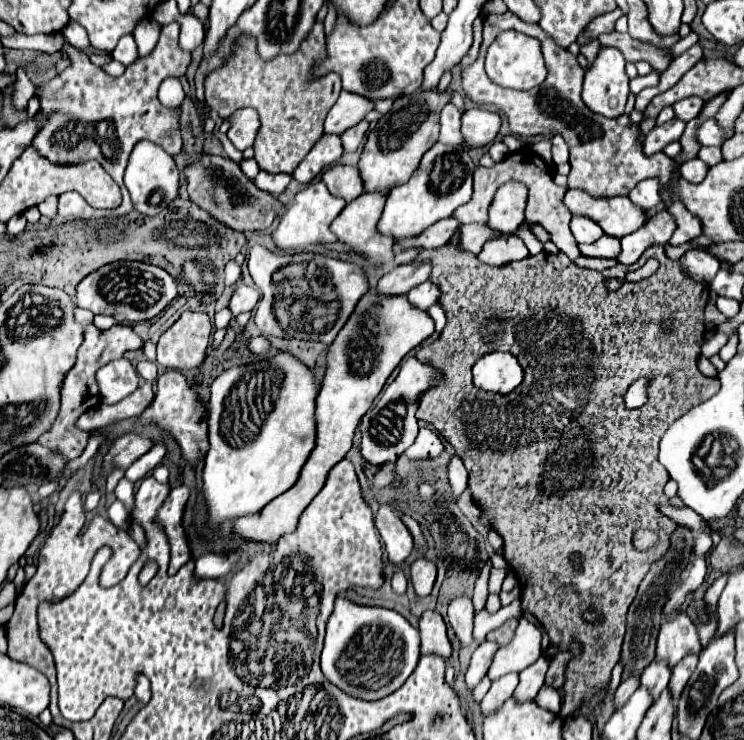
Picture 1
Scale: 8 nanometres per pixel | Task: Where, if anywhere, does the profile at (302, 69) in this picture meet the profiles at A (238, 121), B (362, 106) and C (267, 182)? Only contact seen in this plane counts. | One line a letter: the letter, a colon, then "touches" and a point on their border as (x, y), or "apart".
A: touches (258, 119)
B: touches (329, 109)
C: touches (275, 173)

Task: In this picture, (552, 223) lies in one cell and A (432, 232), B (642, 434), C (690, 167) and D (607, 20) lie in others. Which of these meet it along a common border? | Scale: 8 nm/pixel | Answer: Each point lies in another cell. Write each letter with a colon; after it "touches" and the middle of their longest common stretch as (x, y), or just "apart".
A: touches (457, 218)
B: touches (567, 255)
C: apart
D: apart

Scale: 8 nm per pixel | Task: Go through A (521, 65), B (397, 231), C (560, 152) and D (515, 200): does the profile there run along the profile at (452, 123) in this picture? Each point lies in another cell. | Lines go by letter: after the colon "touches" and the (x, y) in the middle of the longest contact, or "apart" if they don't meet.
A: apart
B: touches (449, 144)
C: apart
D: apart

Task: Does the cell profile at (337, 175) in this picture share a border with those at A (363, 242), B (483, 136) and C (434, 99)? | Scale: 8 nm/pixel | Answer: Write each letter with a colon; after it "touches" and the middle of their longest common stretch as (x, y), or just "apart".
A: touches (355, 197)
B: apart
C: touches (360, 178)

